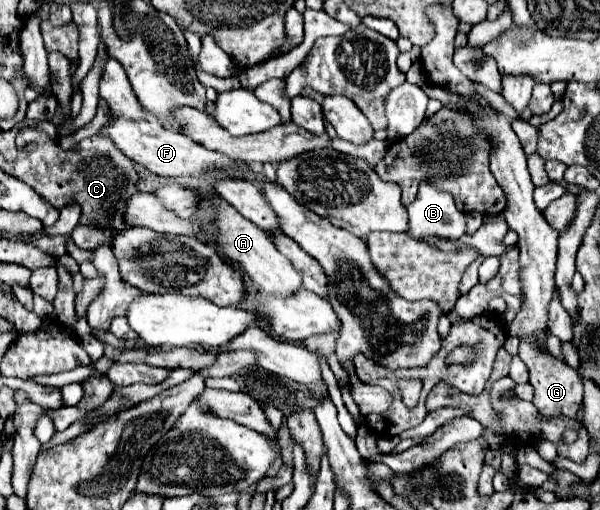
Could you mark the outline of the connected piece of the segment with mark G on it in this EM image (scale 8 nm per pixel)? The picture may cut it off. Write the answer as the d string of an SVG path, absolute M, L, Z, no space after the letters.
M520 341L518 356L529 369L531 385L534 389L533 403L539 412L545 417L563 415L567 419L575 419L577 407L583 399L583 381L581 381L579 373L575 369L571 369L567 363L563 363L563 361L555 359L553 355L549 355L547 351L535 349L535 345L527 343L527 341Z

